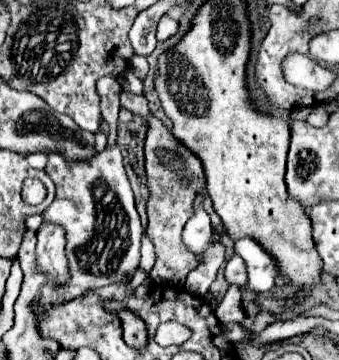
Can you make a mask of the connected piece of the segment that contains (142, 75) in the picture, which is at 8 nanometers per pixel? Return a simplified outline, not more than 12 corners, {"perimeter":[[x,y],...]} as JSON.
{"perimeter":[[133,55],[129,67],[139,80],[145,80],[149,64],[145,57]]}

